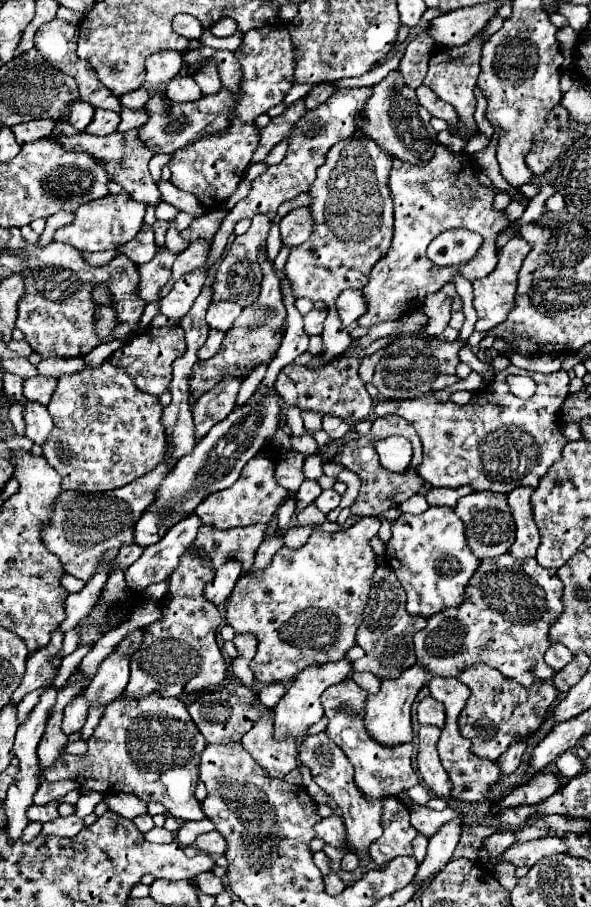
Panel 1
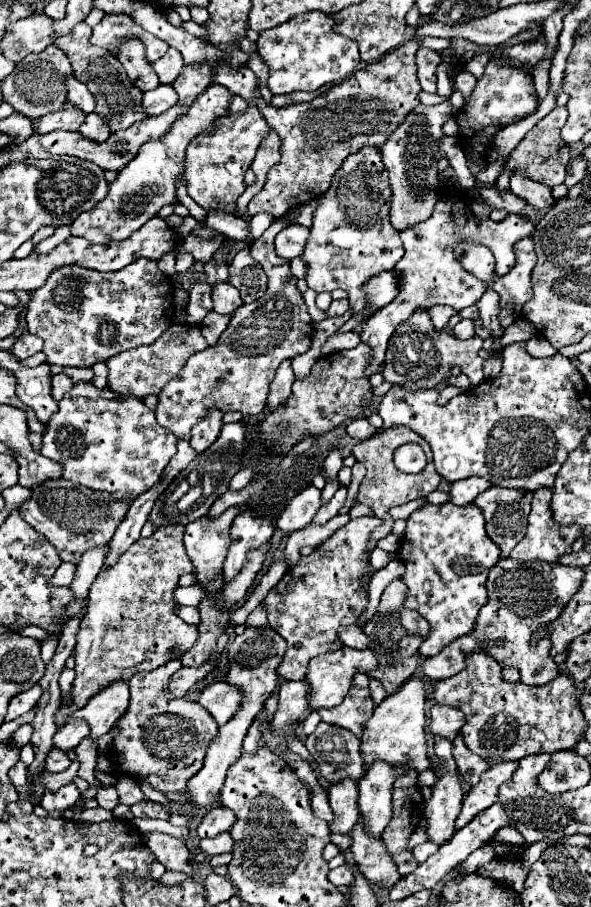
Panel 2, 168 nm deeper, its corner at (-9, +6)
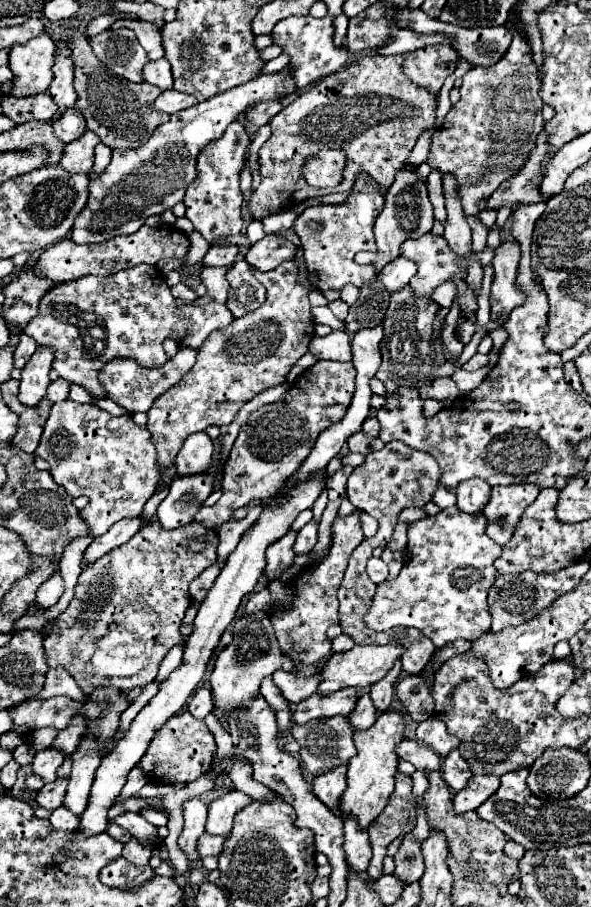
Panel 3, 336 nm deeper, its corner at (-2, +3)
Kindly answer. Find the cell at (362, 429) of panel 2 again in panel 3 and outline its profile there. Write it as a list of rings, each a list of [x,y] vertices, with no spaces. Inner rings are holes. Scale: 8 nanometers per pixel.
[[[358,431],[358,433],[354,433],[354,435],[348,439],[348,447],[350,447],[350,451],[354,451],[354,453],[368,455],[370,451],[382,449],[384,443],[382,443],[378,437],[368,437],[364,431]]]

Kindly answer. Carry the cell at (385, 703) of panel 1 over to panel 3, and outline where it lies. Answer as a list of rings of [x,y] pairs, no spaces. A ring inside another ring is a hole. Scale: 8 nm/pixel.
[[[400,711],[380,713],[376,723],[366,731],[354,731],[354,745],[358,755],[348,763],[348,789],[342,795],[340,809],[344,815],[352,813],[362,827],[368,827],[380,811],[386,807],[390,793],[394,791],[394,775],[398,771],[398,753],[396,747],[404,741],[404,715]]]

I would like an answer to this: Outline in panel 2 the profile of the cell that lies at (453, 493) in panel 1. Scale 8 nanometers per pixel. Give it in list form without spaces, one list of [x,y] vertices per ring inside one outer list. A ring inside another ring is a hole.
[[[467,478],[467,480],[459,480],[459,482],[453,482],[451,484],[451,502],[457,504],[457,506],[467,506],[467,504],[473,504],[475,498],[485,492],[491,484],[485,480],[485,478]]]

